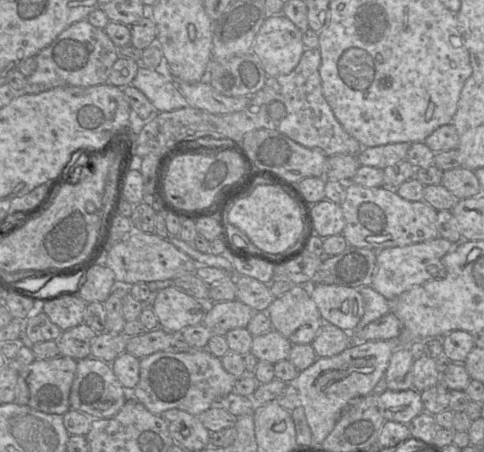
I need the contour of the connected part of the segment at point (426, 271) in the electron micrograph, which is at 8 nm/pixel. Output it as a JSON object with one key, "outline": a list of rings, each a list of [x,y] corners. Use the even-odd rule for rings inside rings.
{"outline":[[[437,237],[432,240],[411,244],[401,247],[385,248],[377,251],[376,268],[372,279],[371,287],[388,300],[393,300],[411,287],[424,284],[425,282],[440,279],[446,276],[446,268],[442,263],[442,258],[451,251],[454,246],[452,242]]]}

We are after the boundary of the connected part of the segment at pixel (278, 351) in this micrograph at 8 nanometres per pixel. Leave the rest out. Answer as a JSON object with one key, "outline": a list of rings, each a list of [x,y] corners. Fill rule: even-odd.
{"outline":[[[276,330],[255,336],[252,341],[250,353],[258,360],[272,364],[287,359],[293,344]]]}

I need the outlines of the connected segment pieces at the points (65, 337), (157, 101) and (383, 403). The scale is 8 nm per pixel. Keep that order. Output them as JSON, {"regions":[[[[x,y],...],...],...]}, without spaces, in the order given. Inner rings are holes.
{"regions":[[[[84,323],[64,330],[58,338],[60,356],[68,356],[75,360],[90,357],[92,340],[98,335]]],[[[139,67],[131,85],[148,98],[157,113],[191,107],[174,83],[155,70]]],[[[387,389],[379,394],[380,412],[386,421],[407,424],[424,411],[420,393],[414,389]]]]}

